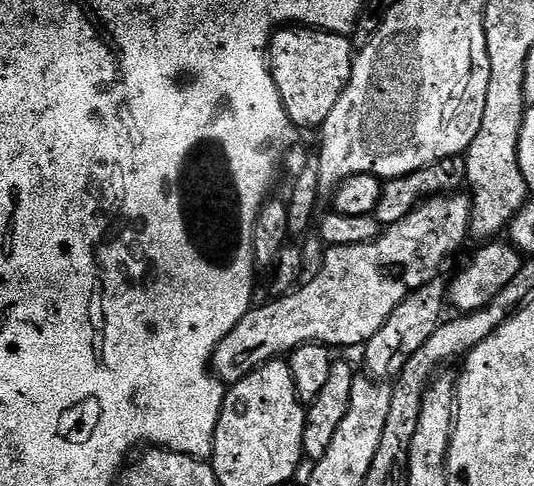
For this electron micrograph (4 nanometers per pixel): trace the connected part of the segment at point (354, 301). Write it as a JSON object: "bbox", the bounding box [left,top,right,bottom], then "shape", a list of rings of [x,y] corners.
{"bbox":[211,193,471,385],"shape":[[[454,193],[438,195],[436,199],[426,199],[421,206],[415,208],[403,221],[388,224],[376,239],[363,245],[347,245],[346,247],[330,247],[326,250],[326,263],[315,281],[300,285],[296,289],[274,298],[274,303],[254,306],[219,341],[213,354],[211,370],[222,384],[232,385],[243,377],[250,375],[257,367],[270,363],[272,359],[288,356],[296,347],[304,343],[320,343],[330,349],[336,347],[357,347],[368,343],[379,329],[391,317],[391,313],[415,289],[431,282],[437,271],[445,263],[448,255],[453,255],[470,238],[469,209],[471,200],[468,194]]]}

